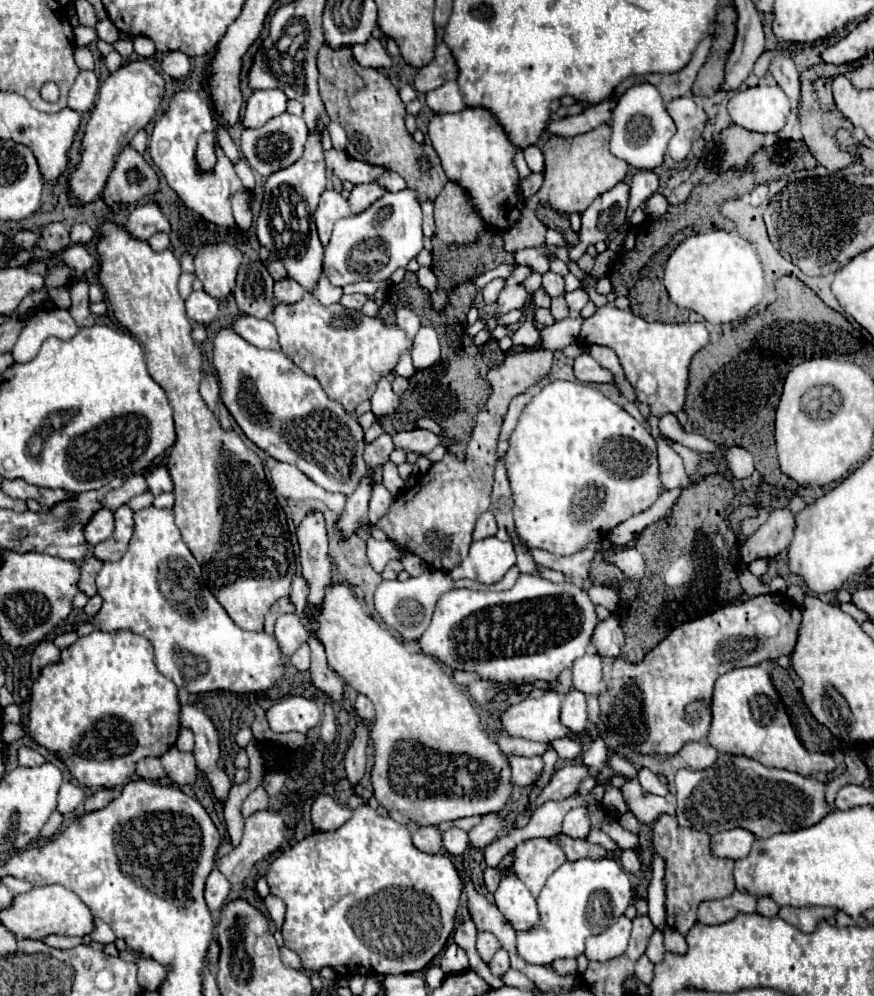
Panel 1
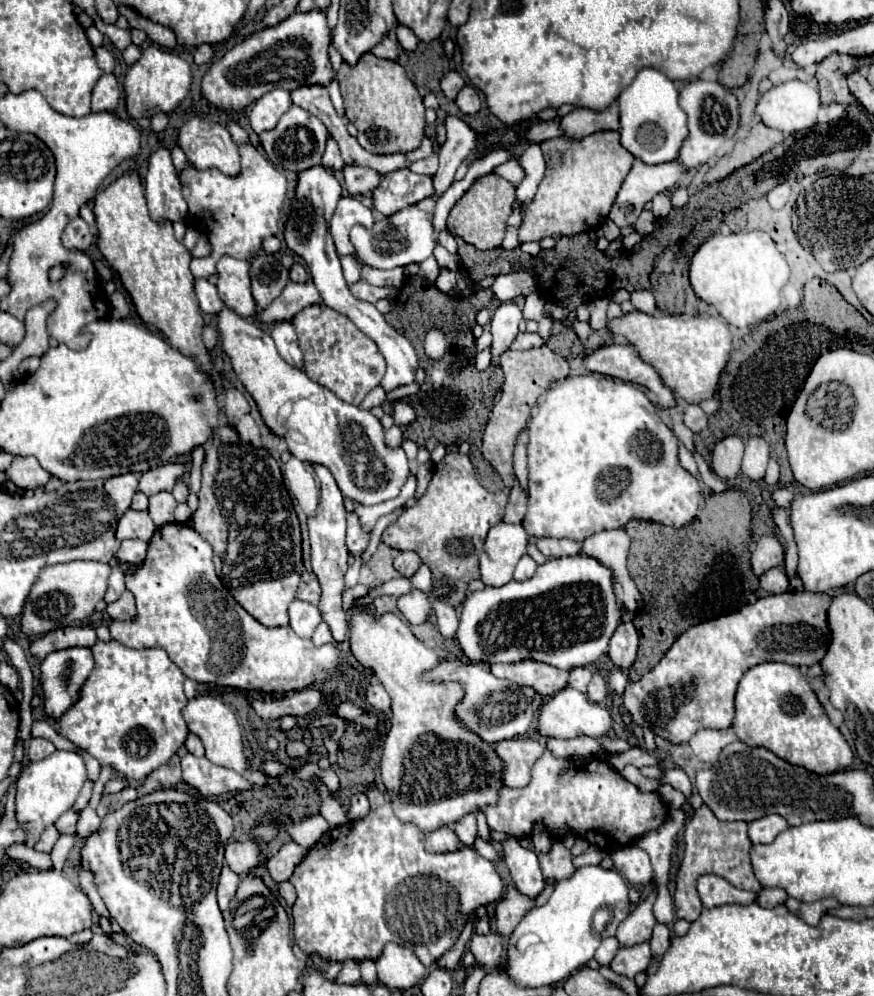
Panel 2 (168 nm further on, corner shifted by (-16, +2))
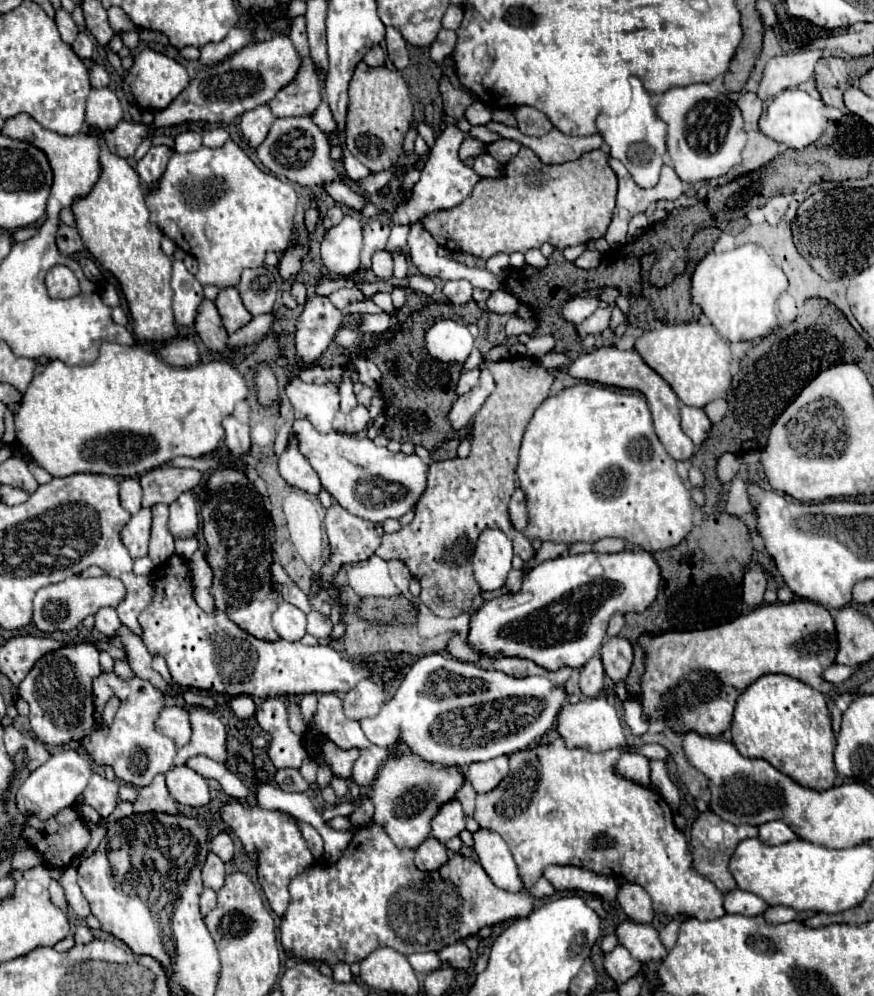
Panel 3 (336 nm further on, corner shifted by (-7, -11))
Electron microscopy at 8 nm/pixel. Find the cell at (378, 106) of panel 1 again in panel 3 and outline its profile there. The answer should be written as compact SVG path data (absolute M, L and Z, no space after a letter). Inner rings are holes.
M363 61L355 67L355 73L349 83L349 111L347 111L347 129L345 143L347 149L371 171L379 173L391 169L401 151L405 133L411 127L413 103L407 81L399 71L387 67L367 67Z

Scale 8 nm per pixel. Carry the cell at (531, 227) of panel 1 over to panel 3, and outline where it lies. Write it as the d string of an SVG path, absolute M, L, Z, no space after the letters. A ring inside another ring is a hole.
M519 149L515 159L505 165L505 175L489 179L483 177L473 187L471 195L463 199L459 205L451 209L437 209L427 213L421 223L423 227L437 239L437 243L449 251L461 249L463 253L471 253L481 259L489 259L495 253L525 253L531 247L541 247L543 243L551 243L557 249L565 249L571 245L587 243L591 239L605 237L605 231L611 223L617 195L617 177L607 165L607 155L601 149L583 153L577 161L561 163L561 165L543 165L531 149Z

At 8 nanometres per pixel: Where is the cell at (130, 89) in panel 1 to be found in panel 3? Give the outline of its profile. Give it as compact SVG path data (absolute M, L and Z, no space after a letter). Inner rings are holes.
M147 47L135 57L133 67L127 71L123 81L123 91L127 93L127 99L135 101L141 109L163 109L187 87L187 83L189 75L181 63Z

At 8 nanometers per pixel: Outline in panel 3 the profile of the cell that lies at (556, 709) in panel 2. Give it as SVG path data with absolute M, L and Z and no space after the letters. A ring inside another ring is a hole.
M581 697L581 701L577 705L565 703L557 717L557 731L565 739L567 747L587 749L591 753L625 747L625 733L623 733L619 715L615 711L615 705L609 703L605 697L591 697L591 701L583 701L583 699L587 699L587 697Z

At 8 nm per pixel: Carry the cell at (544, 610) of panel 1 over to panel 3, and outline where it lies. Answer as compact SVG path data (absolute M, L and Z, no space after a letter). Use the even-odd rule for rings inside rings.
M635 549L621 553L579 553L579 555L561 555L539 563L523 579L521 591L507 593L483 603L471 617L469 643L489 659L497 655L527 655L535 659L541 667L551 671L569 665L583 667L587 659L595 657L601 649L601 641L607 635L607 623L615 613L645 611L657 597L661 587L661 567L655 561L653 553Z

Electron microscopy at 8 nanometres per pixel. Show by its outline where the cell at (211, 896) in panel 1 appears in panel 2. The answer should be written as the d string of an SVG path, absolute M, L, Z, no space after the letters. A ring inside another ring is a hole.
M224 866L220 874L220 882L218 882L218 904L222 912L228 910L228 904L238 890L238 882L240 882L240 876L234 874L228 866Z

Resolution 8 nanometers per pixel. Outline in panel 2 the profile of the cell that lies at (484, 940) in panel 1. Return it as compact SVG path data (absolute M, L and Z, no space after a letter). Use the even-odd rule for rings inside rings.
M498 932L486 936L472 936L470 950L476 956L476 962L488 970L498 970L504 966L504 942Z

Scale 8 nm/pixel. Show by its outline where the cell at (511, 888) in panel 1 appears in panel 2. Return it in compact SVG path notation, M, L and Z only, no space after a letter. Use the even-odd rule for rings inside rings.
M516 838L504 840L504 854L502 854L506 866L510 868L512 880L520 894L528 898L538 898L544 888L544 876L538 866L538 858L532 850L526 850L518 844Z

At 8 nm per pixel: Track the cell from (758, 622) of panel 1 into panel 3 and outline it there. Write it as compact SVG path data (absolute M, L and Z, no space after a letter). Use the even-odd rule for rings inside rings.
M807 599L781 605L761 605L755 611L721 627L699 631L665 631L659 635L641 633L637 645L645 653L645 673L641 679L641 703L645 719L663 719L671 731L699 731L701 735L719 737L731 727L737 697L761 675L769 673L785 673L811 685L825 697L835 695L835 685L823 679L823 671L833 665L839 649L835 621L823 605Z

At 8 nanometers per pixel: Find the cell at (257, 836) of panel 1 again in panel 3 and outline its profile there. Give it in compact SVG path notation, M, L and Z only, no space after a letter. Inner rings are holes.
M209 853L207 861L203 865L203 871L201 871L203 885L219 891L223 887L223 883L225 883L225 875L227 875L225 873L225 863L215 853Z

